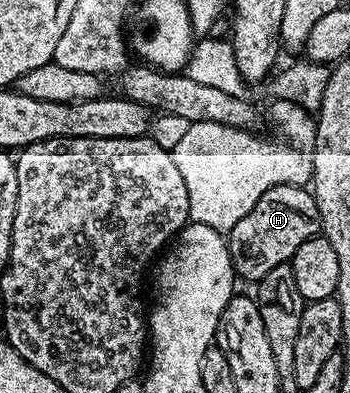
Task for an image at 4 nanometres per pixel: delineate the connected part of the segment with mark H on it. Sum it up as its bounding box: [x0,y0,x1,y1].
[227,184,321,282]

